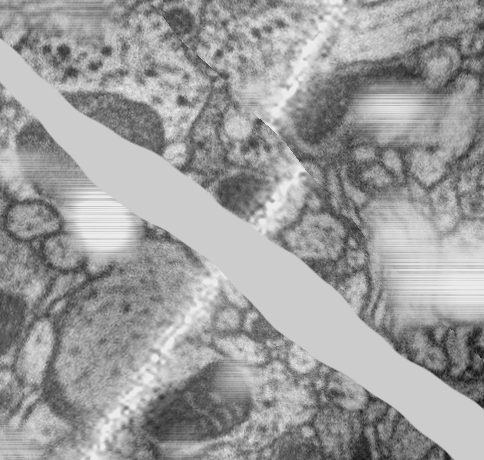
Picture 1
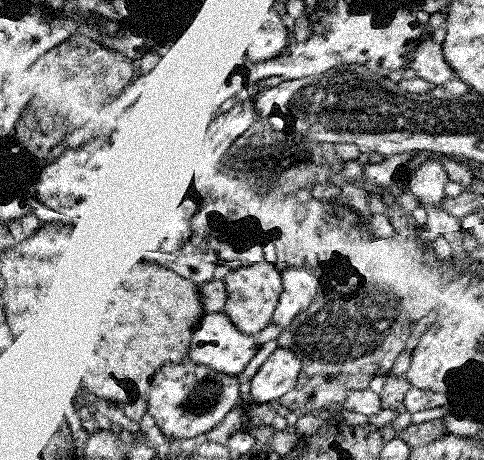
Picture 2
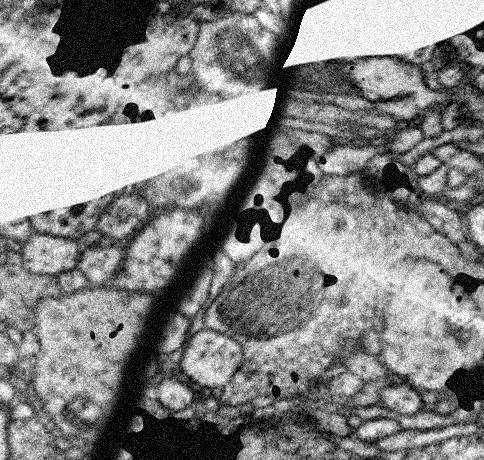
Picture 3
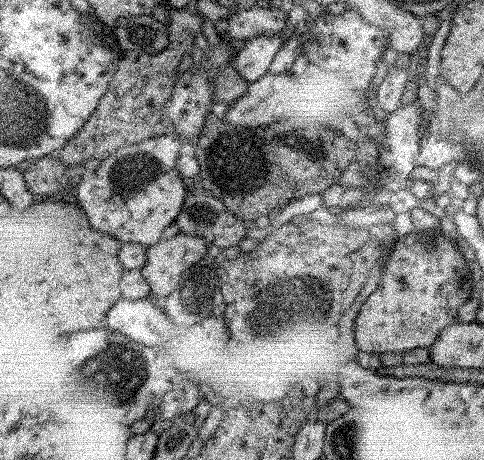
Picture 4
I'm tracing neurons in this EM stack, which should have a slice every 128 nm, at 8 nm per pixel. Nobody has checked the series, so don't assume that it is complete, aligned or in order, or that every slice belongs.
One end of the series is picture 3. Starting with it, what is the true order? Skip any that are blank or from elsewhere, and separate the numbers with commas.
3, 2, 4, 1

